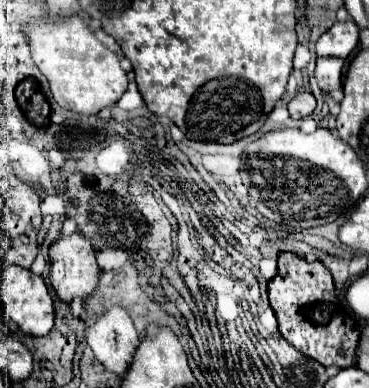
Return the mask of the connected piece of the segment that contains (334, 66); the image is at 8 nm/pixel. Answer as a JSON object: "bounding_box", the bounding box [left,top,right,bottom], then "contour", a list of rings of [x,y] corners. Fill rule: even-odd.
{"bounding_box":[315,58,343,92],"contour":[[[317,58],[315,80],[323,92],[333,92],[341,88],[341,74],[343,74],[343,60],[337,58]]]}

